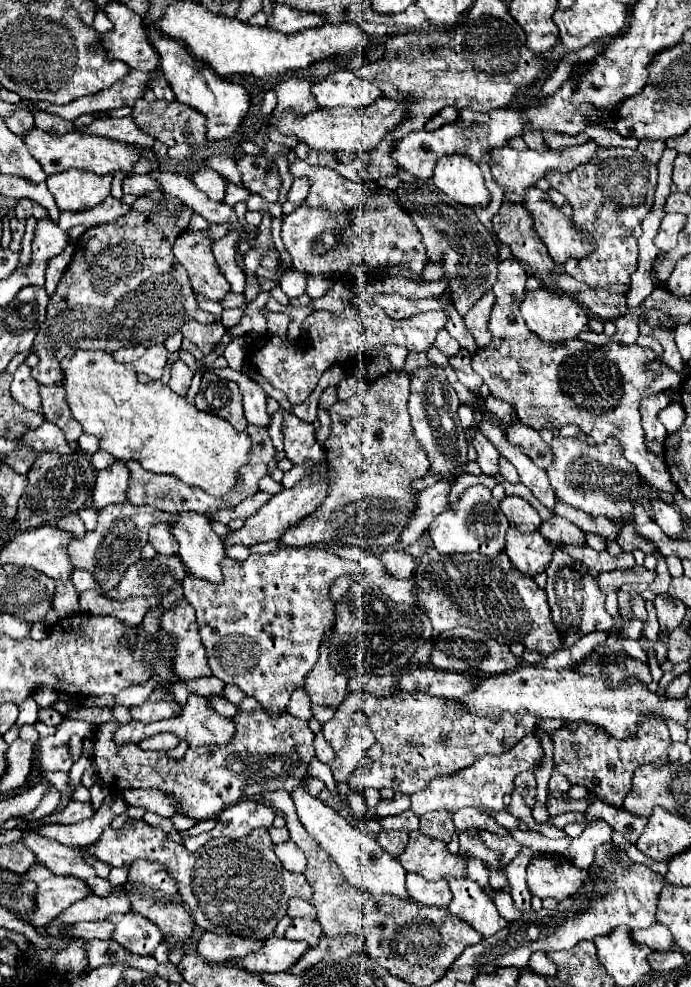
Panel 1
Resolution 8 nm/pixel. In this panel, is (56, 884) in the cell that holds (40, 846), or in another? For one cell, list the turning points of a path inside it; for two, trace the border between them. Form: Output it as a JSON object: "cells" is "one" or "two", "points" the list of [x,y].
{"cells":"two","points":[[36,864],[48,867],[48,869],[50,871],[53,871],[56,875],[69,875],[81,879],[92,890],[92,894]]}

